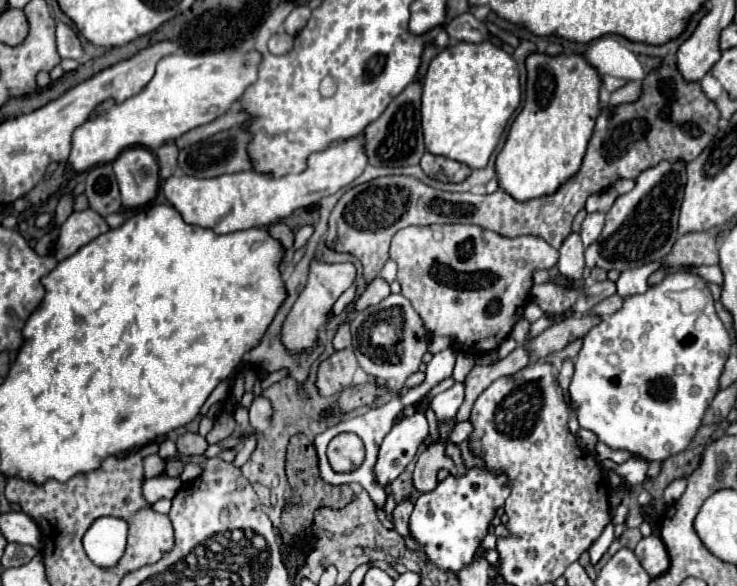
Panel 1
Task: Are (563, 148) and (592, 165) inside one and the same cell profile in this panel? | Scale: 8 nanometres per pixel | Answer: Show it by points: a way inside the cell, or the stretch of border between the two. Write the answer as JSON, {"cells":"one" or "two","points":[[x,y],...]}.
{"cells":"two","points":[[500,187],[518,201],[532,200],[533,198],[555,192],[561,184],[569,180],[581,167],[596,119],[602,112],[603,107]]}

